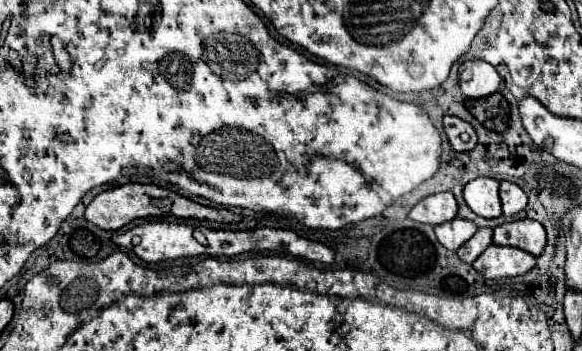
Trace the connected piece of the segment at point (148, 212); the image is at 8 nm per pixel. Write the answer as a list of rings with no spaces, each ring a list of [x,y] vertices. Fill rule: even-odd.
[[[127,183],[121,187],[113,187],[107,191],[101,191],[85,209],[85,219],[91,221],[93,225],[101,227],[101,229],[119,229],[125,223],[139,219],[139,217],[161,217],[161,215],[173,215],[173,217],[181,217],[181,219],[207,219],[207,221],[217,221],[217,223],[239,223],[241,215],[233,213],[229,209],[217,209],[217,207],[207,207],[201,203],[195,203],[187,197],[183,197],[181,193],[173,191],[173,189],[165,189],[165,187],[157,187],[151,183]]]

